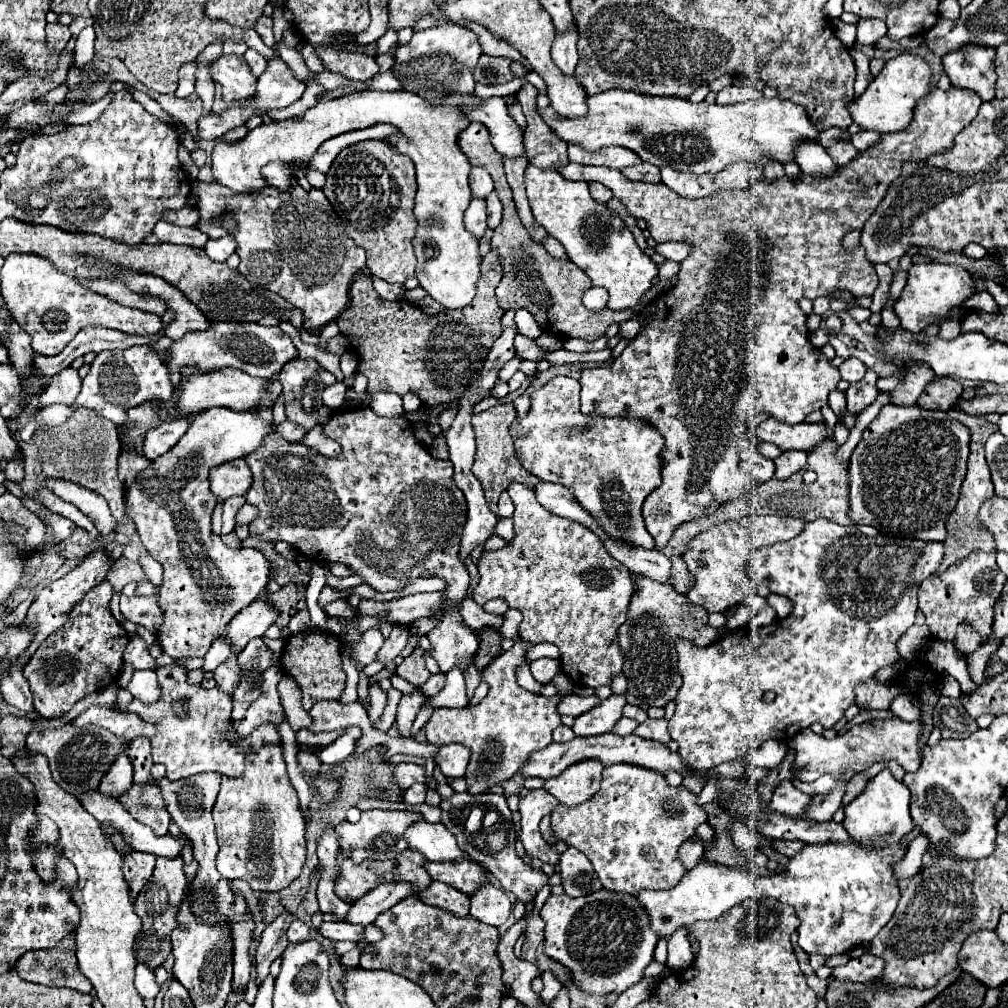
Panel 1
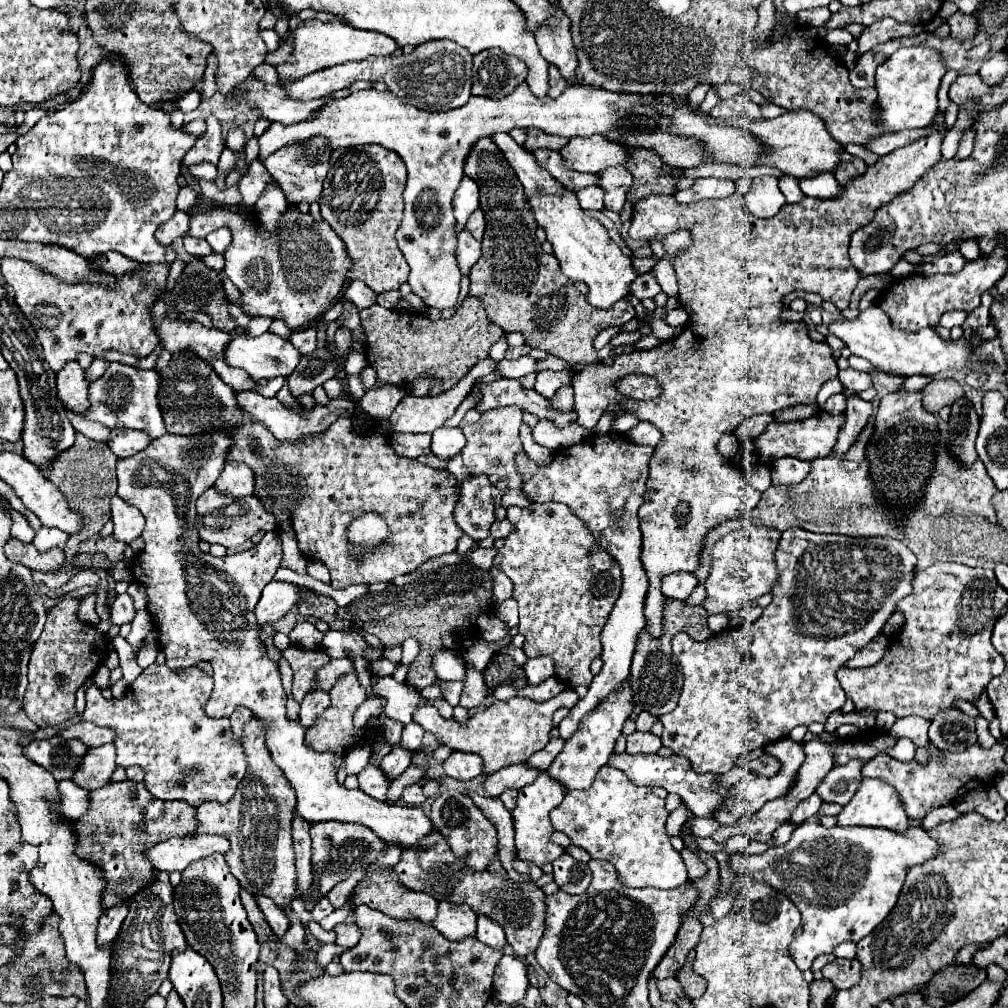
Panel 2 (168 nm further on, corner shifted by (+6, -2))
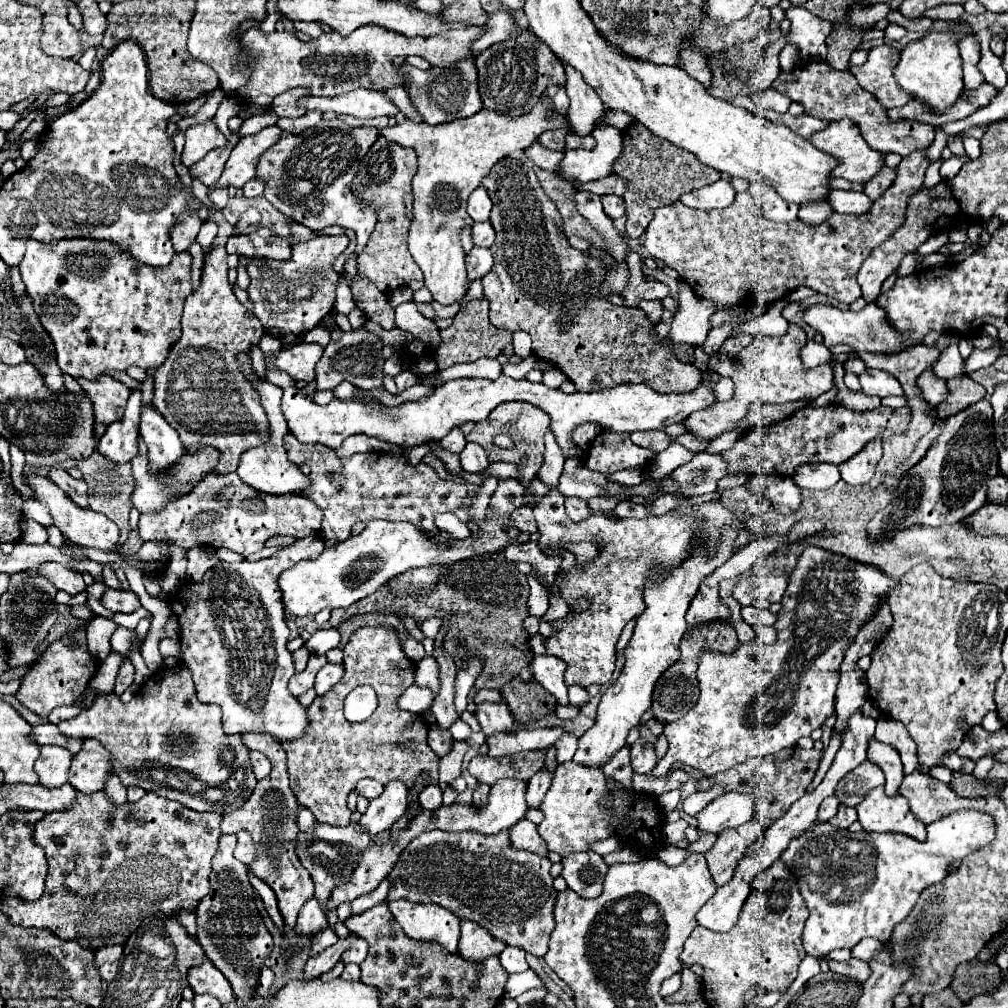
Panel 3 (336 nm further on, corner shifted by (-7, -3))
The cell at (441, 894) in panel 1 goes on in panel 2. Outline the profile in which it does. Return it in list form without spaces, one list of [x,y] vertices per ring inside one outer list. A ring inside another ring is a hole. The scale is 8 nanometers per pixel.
[[[440,902],[434,928],[444,938],[460,942],[460,938],[468,938],[476,934],[476,914],[472,912],[472,908],[464,904]]]

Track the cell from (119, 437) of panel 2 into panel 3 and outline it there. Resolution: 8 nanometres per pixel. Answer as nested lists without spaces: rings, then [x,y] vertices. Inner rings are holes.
[[[129,397],[123,419],[111,423],[105,435],[99,439],[97,451],[101,455],[105,455],[115,463],[129,463],[137,455],[139,409],[141,409],[141,401],[137,397]]]

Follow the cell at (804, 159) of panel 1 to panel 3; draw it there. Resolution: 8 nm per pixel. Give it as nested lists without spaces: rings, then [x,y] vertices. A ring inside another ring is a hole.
[[[829,191],[827,203],[837,213],[853,213],[853,215],[861,215],[871,207],[871,199],[859,191]]]

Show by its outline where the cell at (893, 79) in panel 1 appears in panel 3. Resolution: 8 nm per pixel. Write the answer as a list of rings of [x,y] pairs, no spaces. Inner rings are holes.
[[[929,33],[919,41],[909,43],[901,51],[901,61],[893,69],[895,81],[913,99],[919,99],[925,107],[935,113],[945,113],[955,105],[963,91],[963,71],[957,41],[947,33]]]

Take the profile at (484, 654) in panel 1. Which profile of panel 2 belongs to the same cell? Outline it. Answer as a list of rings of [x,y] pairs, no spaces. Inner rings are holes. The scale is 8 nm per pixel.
[[[494,656],[492,664],[490,664],[490,666],[486,668],[486,672],[484,672],[486,686],[492,690],[492,688],[496,688],[498,684],[507,684],[516,678],[523,677],[525,675],[524,671],[520,666],[518,667],[519,669],[512,673],[512,670],[516,668],[516,664],[512,662],[512,658],[508,658],[508,656]]]

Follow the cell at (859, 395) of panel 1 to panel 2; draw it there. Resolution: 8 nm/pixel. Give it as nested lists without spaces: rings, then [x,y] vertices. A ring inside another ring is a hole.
[[[852,396],[846,402],[846,424],[840,430],[838,442],[834,446],[834,454],[844,454],[848,448],[858,440],[860,432],[868,424],[868,418],[872,416],[872,404],[864,402],[860,396]]]

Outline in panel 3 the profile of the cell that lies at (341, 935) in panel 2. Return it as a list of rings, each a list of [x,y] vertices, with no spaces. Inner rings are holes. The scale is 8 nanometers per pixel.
[[[355,939],[351,943],[351,947],[341,955],[341,961],[343,963],[361,963],[365,957],[367,957],[367,951],[369,951],[369,943],[365,943],[365,939]]]

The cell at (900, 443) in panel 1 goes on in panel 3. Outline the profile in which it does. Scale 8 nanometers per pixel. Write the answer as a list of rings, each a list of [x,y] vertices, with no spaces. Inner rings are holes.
[[[925,369],[925,371],[919,375],[917,385],[919,385],[919,389],[921,389],[923,399],[925,399],[931,407],[937,407],[941,401],[945,401],[945,395],[947,395],[945,379],[937,379],[929,369]]]

